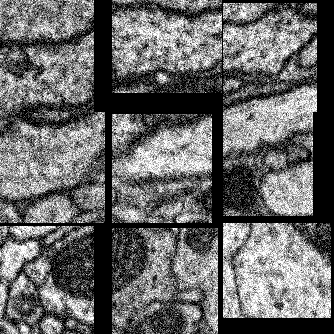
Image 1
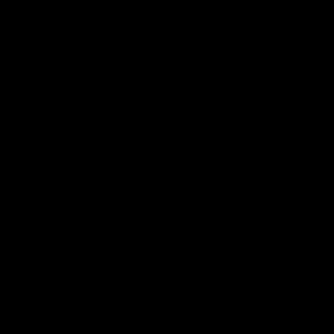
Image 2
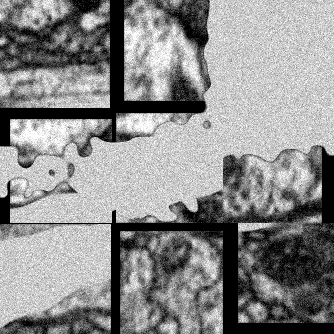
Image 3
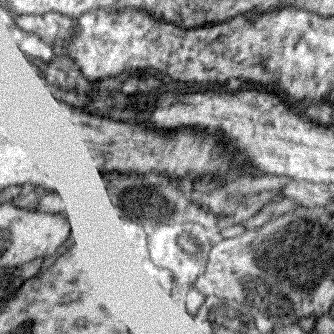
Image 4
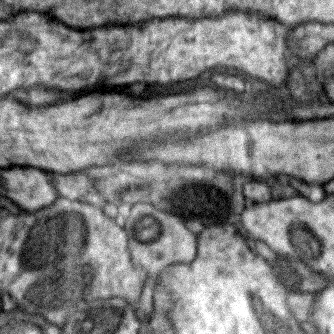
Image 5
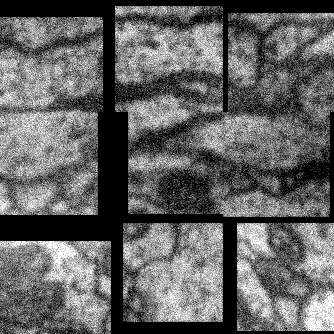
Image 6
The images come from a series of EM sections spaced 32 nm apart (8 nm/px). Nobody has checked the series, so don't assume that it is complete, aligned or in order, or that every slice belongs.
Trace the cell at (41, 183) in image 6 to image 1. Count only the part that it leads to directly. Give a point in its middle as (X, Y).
(91, 195)

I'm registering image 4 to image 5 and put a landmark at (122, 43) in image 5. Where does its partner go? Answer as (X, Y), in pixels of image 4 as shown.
(276, 31)

